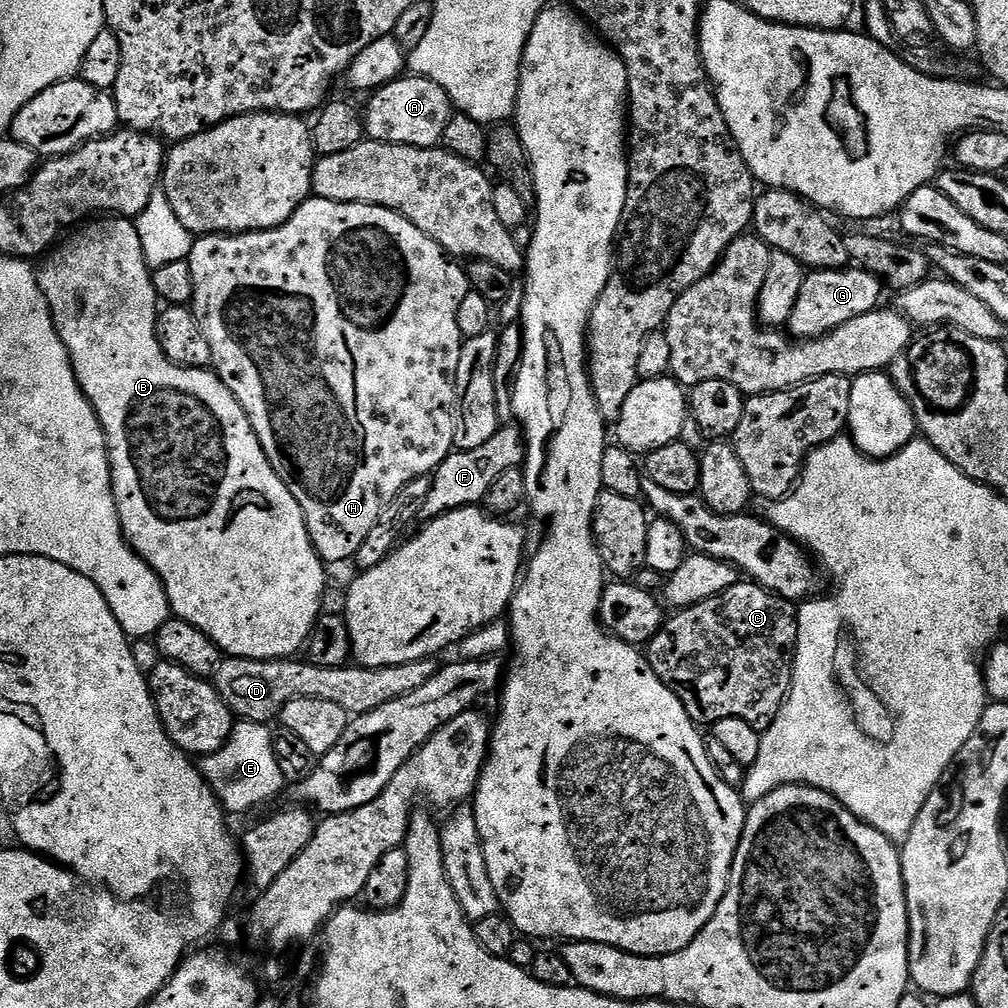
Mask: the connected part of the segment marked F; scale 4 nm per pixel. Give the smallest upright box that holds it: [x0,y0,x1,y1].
[420,426,526,521]

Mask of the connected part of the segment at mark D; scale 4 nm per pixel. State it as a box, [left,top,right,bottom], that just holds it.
[214,656,437,724]

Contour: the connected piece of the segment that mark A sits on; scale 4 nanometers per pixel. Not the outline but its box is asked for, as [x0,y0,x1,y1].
[362,74,454,148]

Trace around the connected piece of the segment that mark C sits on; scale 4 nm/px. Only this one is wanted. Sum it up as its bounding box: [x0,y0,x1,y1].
[646,582,798,730]

